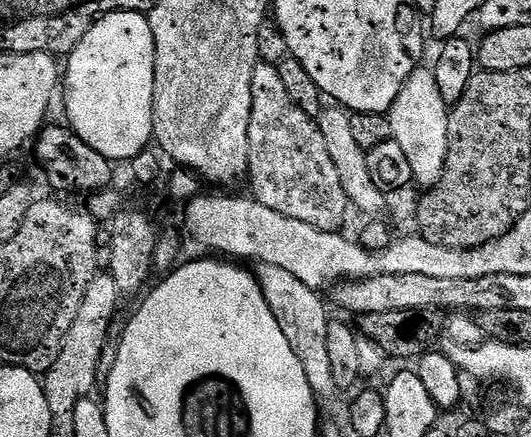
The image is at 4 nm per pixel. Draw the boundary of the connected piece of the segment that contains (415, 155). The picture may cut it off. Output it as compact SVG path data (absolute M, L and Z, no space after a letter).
M418 69L407 77L399 97L395 97L393 108L387 113L393 140L406 154L411 164L413 183L421 189L436 185L445 172L445 162L449 156L449 112L450 108L443 101L443 93L439 93L432 70Z

